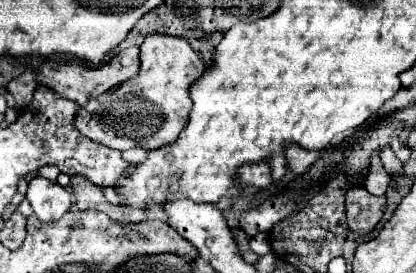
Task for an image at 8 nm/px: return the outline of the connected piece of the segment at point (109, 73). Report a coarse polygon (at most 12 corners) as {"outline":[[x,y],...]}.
{"outline":[[140,48],[100,68],[46,60],[36,80],[84,106],[132,78]]}

